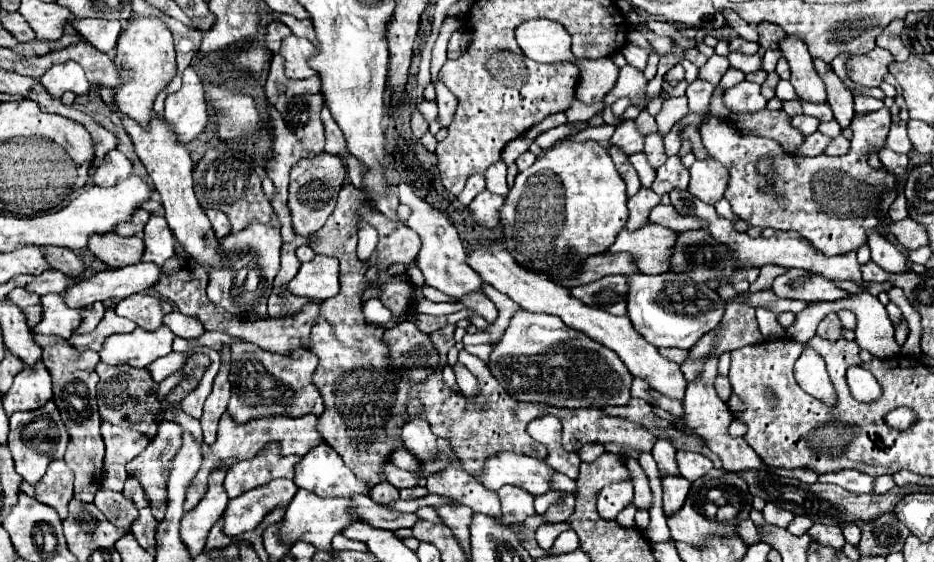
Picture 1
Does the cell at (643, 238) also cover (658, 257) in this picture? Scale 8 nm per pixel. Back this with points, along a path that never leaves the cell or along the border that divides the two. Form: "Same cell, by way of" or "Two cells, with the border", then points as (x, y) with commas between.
Same cell, by way of (652, 252)

